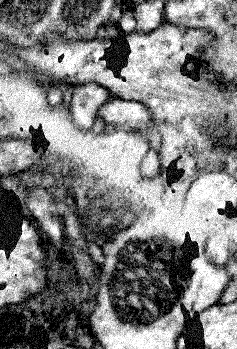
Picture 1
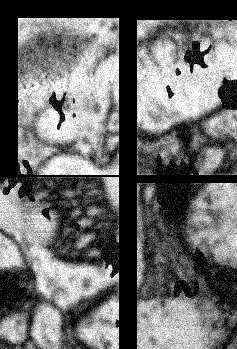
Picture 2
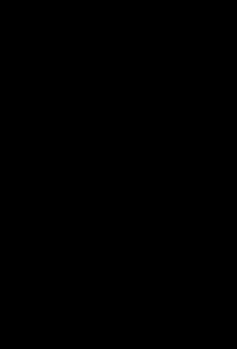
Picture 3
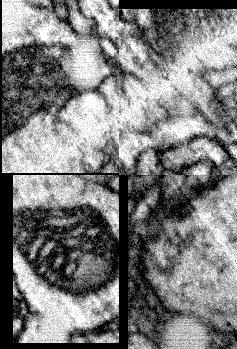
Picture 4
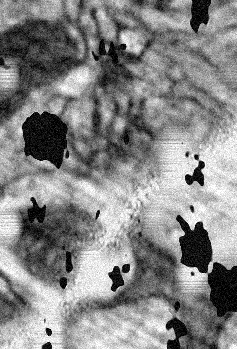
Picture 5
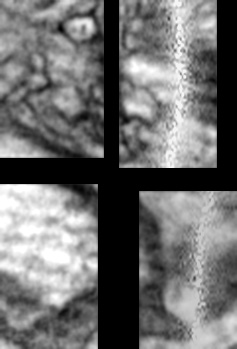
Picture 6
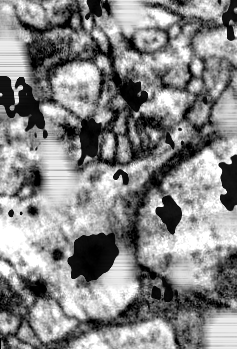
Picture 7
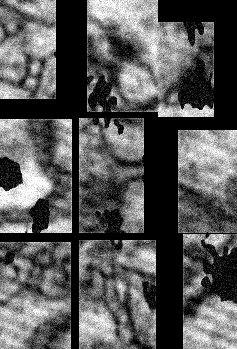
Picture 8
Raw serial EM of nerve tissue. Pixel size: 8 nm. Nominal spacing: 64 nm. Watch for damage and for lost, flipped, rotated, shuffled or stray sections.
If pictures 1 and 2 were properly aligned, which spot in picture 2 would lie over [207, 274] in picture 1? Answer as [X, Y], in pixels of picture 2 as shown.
[13, 204]

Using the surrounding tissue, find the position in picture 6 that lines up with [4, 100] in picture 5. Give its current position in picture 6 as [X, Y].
[207, 106]

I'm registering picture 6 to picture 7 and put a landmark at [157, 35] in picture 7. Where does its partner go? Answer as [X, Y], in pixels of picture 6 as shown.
[70, 24]

